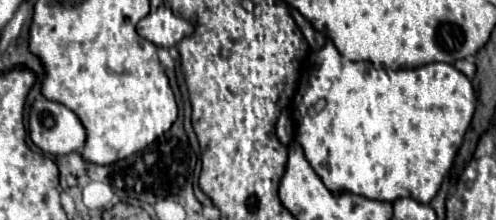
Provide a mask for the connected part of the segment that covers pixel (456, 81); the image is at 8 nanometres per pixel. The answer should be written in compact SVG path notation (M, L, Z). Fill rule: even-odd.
M326 41L326 45L322 49L318 49L310 57L310 61L304 65L300 85L298 85L298 91L292 101L292 111L296 113L294 121L298 125L296 141L304 147L306 159L310 161L312 169L320 175L324 185L334 195L338 195L342 191L350 191L350 193L356 193L356 195L362 195L368 199L378 199L378 201L388 201L388 203L396 201L398 197L414 197L416 201L430 203L430 199L438 193L444 177L448 175L448 171L452 167L454 155L456 155L458 147L462 145L464 133L472 121L474 107L476 107L476 95L474 95L470 79L448 63L430 63L430 65L422 65L422 67L414 67L414 69L386 69L386 67L376 67L370 61L346 61L344 63L342 55L338 53L338 49L334 47L332 41Z

